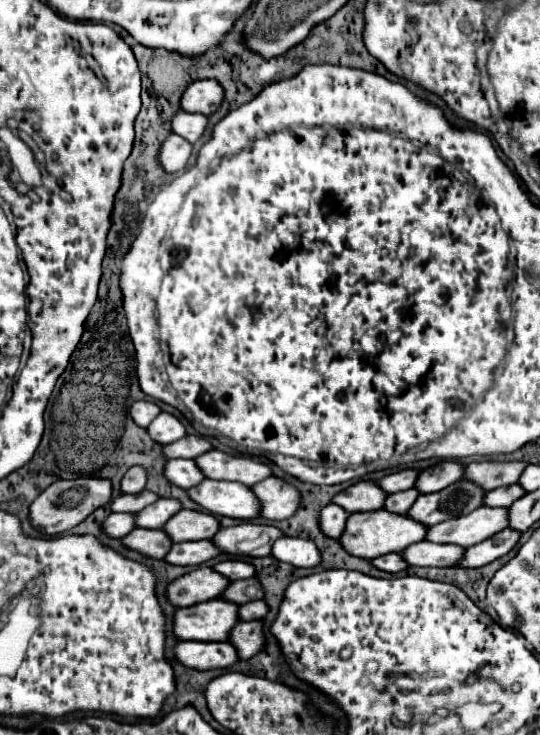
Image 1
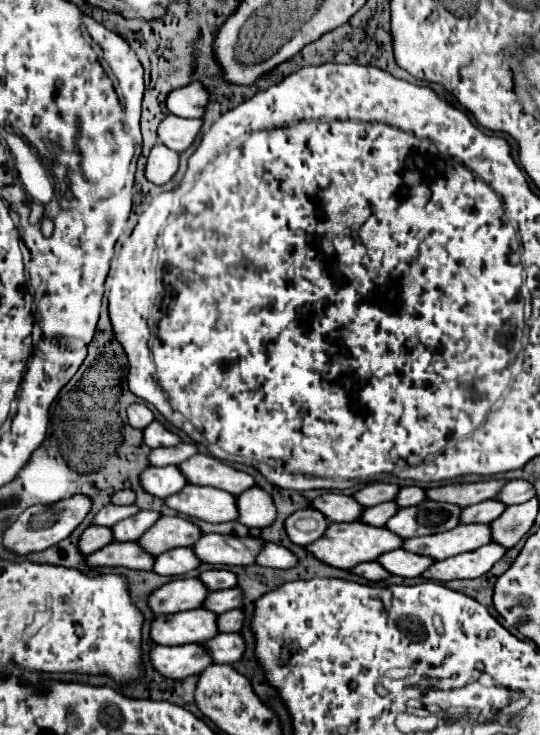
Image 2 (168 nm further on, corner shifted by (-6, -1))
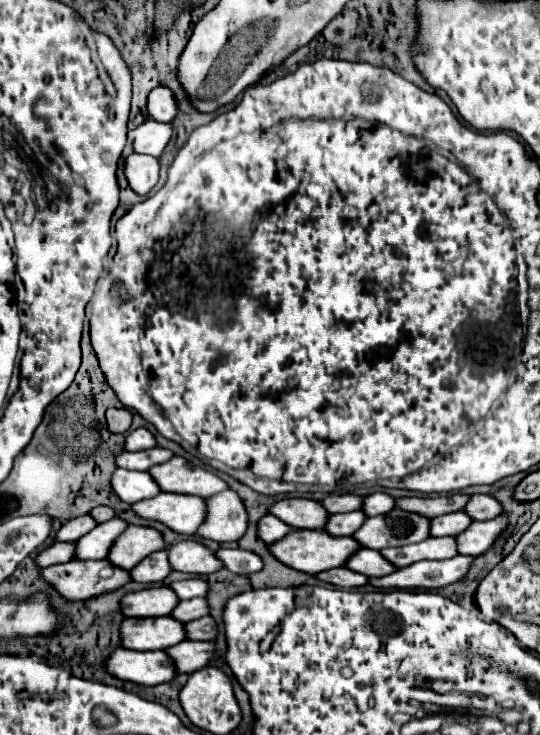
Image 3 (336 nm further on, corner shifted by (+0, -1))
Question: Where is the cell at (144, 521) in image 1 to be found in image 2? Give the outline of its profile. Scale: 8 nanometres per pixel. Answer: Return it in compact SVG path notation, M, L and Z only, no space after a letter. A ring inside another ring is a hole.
M141 510L139 514L117 522L113 526L113 538L115 538L115 542L133 542L133 540L139 540L139 536L143 536L159 518L161 518L161 512Z

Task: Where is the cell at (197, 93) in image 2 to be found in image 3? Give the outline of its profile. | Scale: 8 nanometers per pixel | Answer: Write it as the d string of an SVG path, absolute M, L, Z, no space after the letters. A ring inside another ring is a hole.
M157 86L149 92L147 96L147 114L153 120L167 120L171 122L171 118L175 118L177 114L177 102L171 94L169 88L165 86Z

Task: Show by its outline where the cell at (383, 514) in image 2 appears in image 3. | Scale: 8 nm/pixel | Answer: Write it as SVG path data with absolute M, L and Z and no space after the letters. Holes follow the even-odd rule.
M347 512L347 514L331 514L325 522L325 532L331 536L351 536L365 522L363 512Z

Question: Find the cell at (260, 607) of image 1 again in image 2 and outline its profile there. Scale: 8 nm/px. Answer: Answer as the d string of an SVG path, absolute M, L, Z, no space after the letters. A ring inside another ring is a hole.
M239 608L229 610L217 618L219 632L239 632L243 628L243 622L245 622L245 612Z

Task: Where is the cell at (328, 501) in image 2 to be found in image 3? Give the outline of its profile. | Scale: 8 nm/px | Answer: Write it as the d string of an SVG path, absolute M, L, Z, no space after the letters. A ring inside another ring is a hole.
M287 498L269 508L269 514L277 516L281 522L295 530L317 530L323 528L323 520L327 520L327 512L319 508L319 502L305 498Z

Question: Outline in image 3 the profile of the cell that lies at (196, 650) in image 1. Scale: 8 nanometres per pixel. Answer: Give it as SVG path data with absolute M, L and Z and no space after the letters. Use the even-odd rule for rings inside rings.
M115 648L105 660L105 670L113 678L143 686L157 686L175 678L171 660L167 660L163 650L135 652L127 648Z

